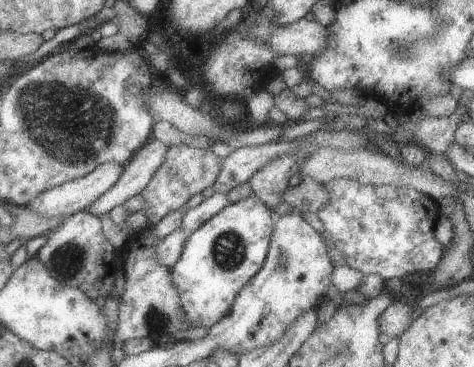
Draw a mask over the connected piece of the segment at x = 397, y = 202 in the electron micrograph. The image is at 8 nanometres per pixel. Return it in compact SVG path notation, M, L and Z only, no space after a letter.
M345 178L332 179L322 185L328 191L329 201L316 214L349 268L364 275L378 274L388 281L391 278L401 280L409 274L429 274L437 266L445 250L432 236L438 218L437 201L407 186L365 185Z

